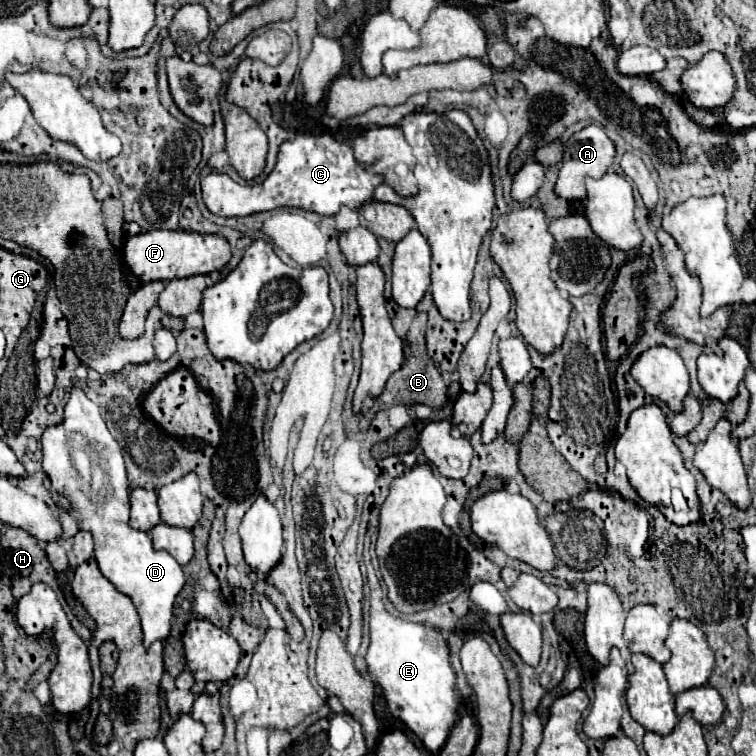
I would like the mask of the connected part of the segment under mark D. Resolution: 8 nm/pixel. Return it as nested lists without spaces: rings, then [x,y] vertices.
[[[72,387],[62,423],[44,429],[42,451],[42,467],[48,473],[52,487],[70,501],[80,529],[90,531],[94,537],[94,559],[102,575],[120,593],[128,595],[138,609],[144,645],[150,647],[158,639],[164,641],[170,635],[174,599],[186,579],[180,563],[170,553],[152,549],[150,535],[128,525],[130,487],[120,447],[110,435],[100,407],[92,403],[82,389]]]

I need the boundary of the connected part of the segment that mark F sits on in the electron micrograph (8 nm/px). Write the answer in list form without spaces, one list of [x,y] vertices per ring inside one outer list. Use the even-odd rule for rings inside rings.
[[[148,231],[134,235],[124,245],[127,265],[144,283],[150,281],[172,281],[178,277],[190,277],[198,273],[220,271],[230,261],[230,245],[220,235],[200,235],[188,231]]]

